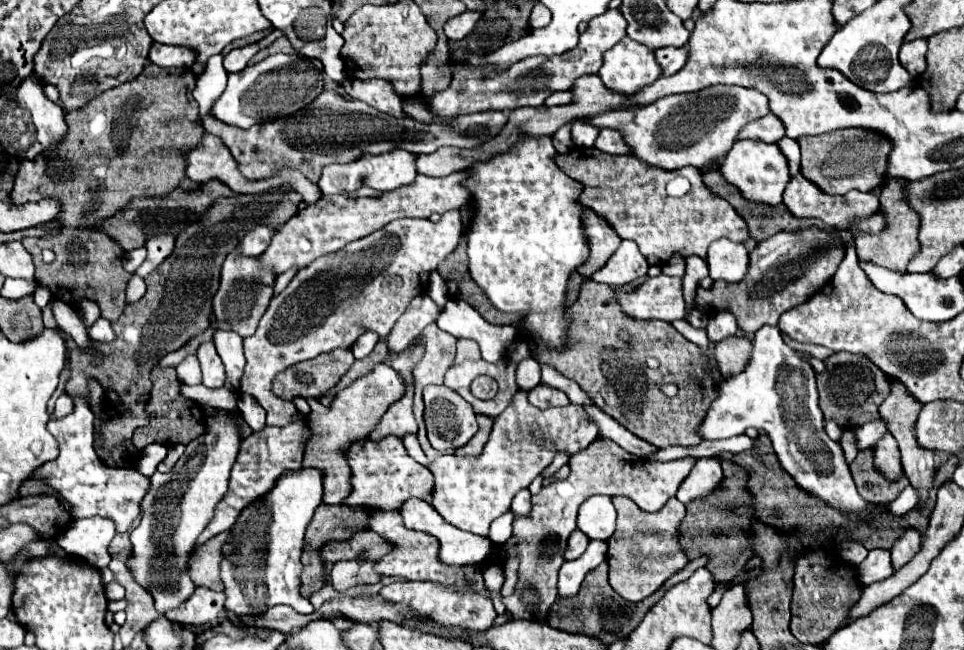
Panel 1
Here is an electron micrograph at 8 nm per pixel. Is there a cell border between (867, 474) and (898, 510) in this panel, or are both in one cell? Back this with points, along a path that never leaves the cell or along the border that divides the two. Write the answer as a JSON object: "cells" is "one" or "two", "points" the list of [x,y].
{"cells":"two","points":[[886,505],[894,502],[895,498],[909,486]]}

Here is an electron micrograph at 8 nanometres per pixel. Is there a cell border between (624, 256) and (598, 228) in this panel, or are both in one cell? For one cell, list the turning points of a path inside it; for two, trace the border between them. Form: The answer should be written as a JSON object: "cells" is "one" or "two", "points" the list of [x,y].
{"cells":"two","points":[[590,277],[607,263],[607,260],[611,258],[611,256],[615,253],[615,250],[621,245],[622,239]]}

